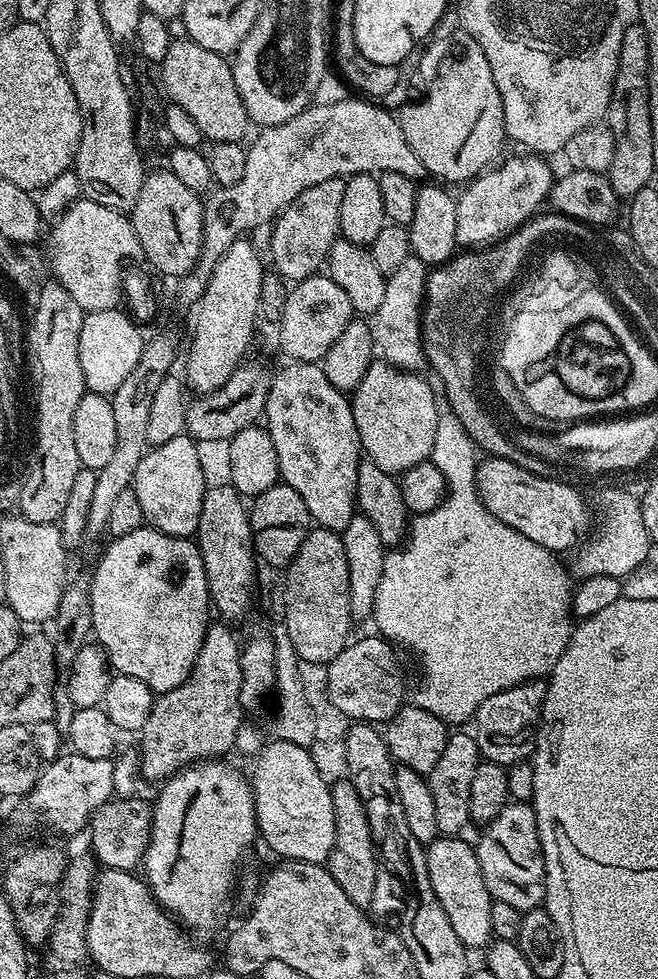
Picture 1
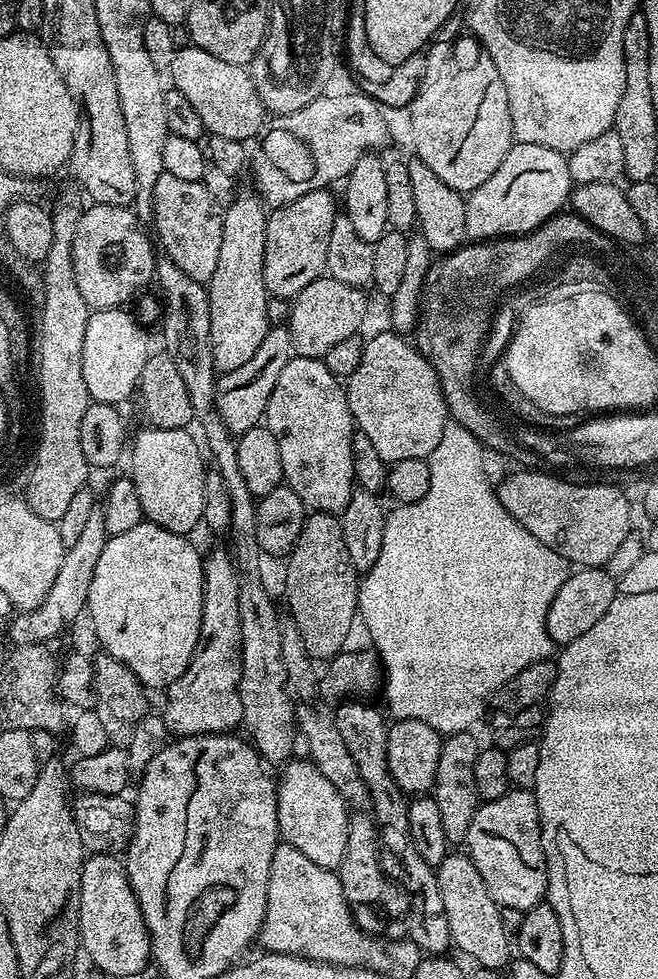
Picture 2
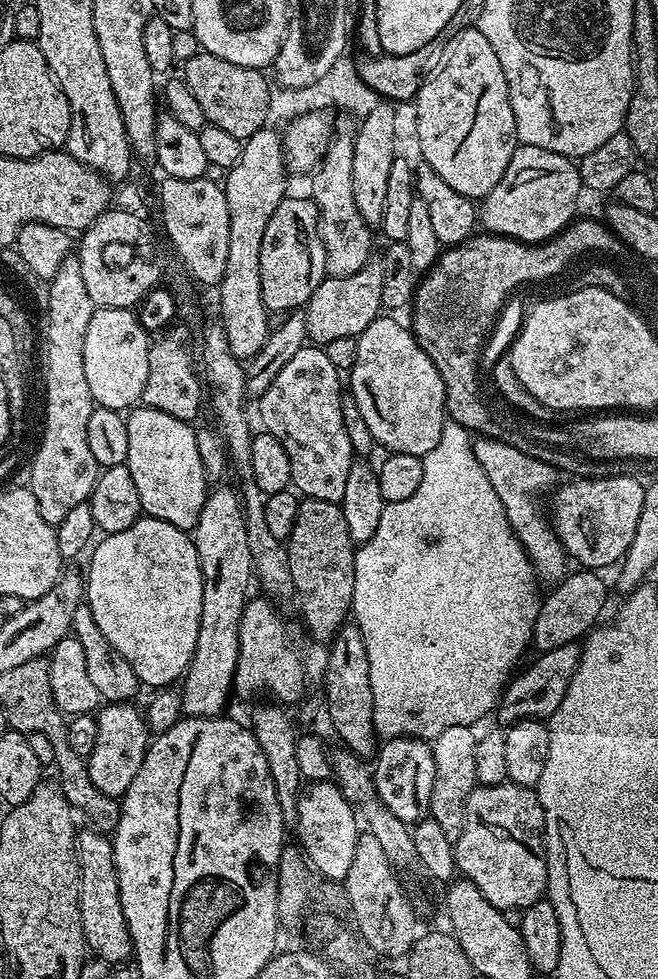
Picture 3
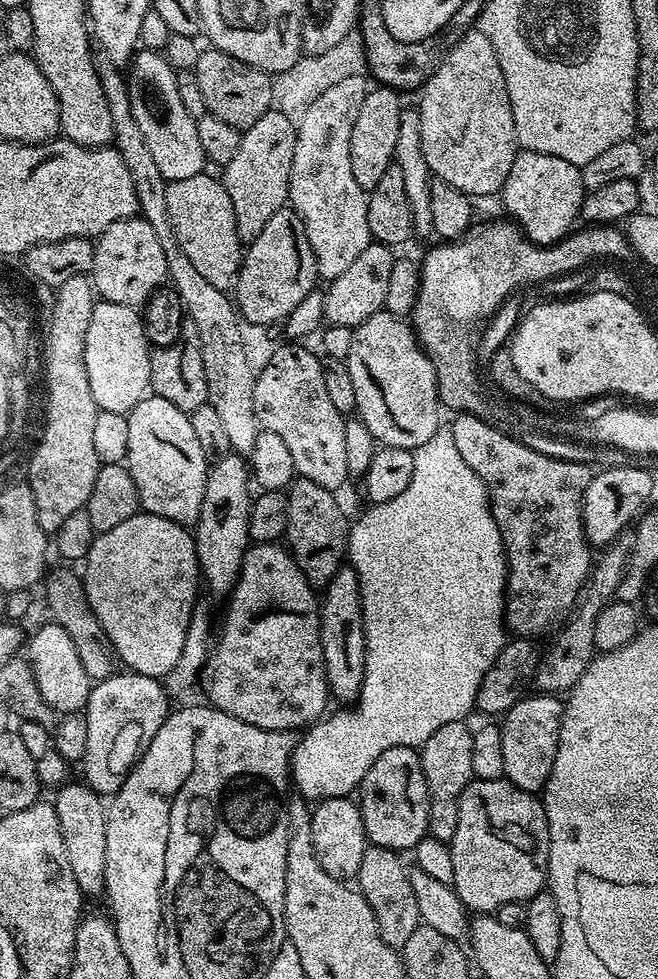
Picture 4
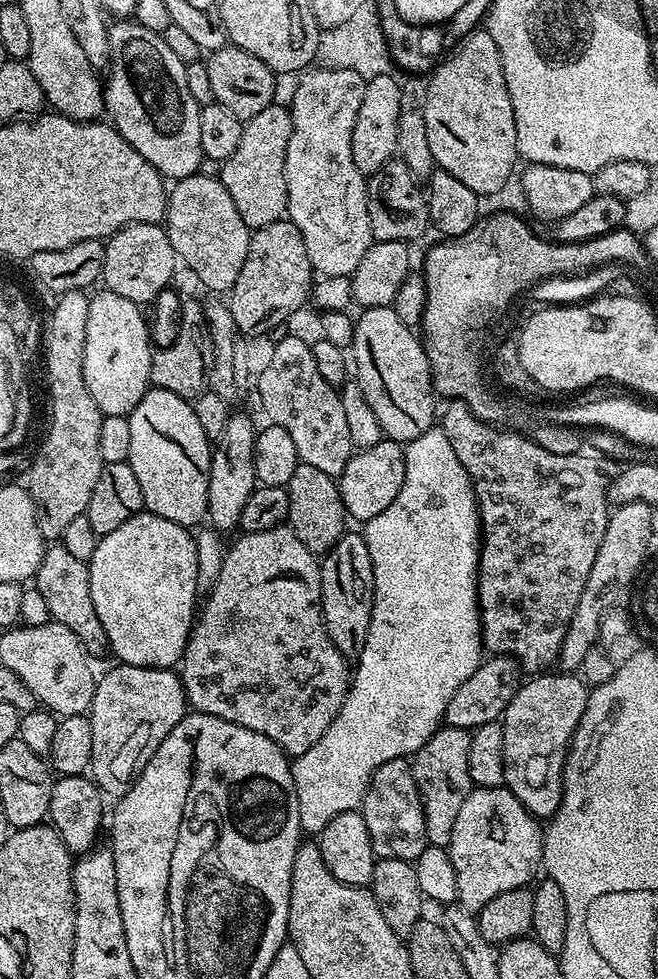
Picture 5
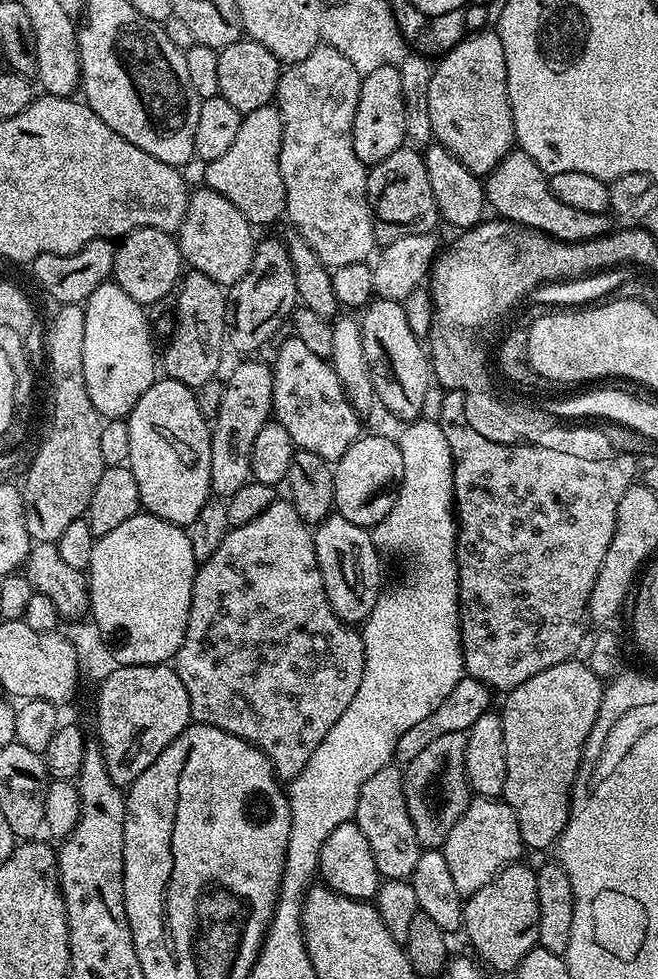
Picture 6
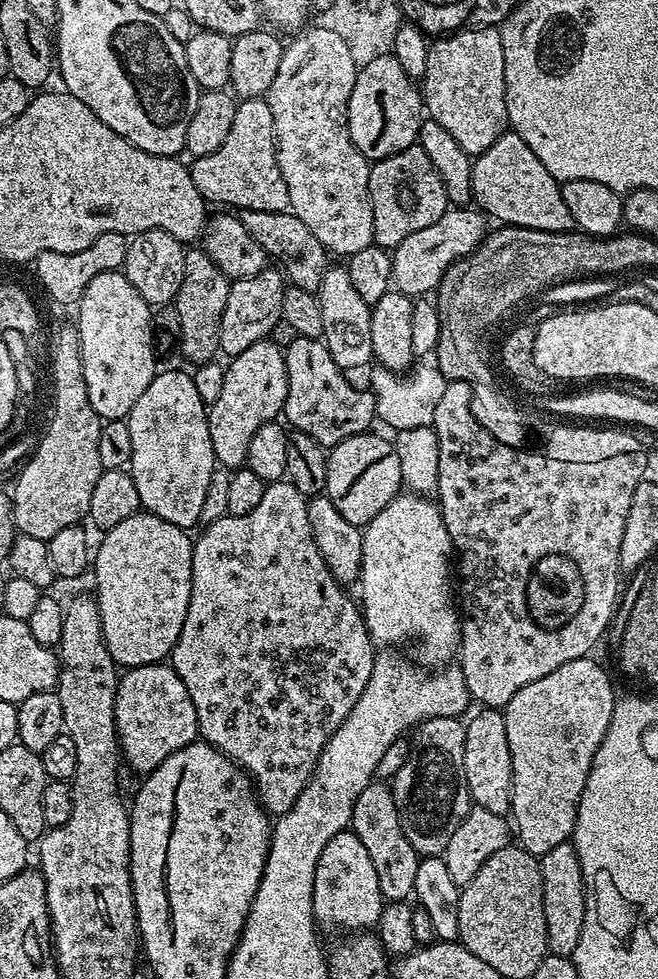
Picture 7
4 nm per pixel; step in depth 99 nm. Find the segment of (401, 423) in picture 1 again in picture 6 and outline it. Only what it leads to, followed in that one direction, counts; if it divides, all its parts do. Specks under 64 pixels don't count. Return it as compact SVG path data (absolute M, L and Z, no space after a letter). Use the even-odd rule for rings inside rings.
M373 299L363 309L359 321L362 330L362 350L370 366L370 378L374 382L379 407L381 409L384 407L390 415L397 416L400 422L421 419L425 415L424 403L430 387L430 357L421 337L416 336L414 330L410 330L410 325L406 323L406 310L403 303L398 300Z

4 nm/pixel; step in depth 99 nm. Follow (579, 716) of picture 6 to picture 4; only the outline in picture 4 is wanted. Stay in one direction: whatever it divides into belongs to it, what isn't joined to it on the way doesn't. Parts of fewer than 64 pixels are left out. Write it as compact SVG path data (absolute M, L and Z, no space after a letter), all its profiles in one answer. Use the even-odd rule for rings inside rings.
M556 694L532 695L525 695L509 712L505 712L498 727L502 734L504 776L514 786L536 794L543 789L554 766L564 705Z

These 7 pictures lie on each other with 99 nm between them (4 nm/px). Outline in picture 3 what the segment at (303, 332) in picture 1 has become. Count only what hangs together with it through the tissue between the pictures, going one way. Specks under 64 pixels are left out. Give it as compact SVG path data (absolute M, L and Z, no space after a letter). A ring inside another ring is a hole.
M370 262L358 270L358 274L345 276L328 276L314 290L303 309L306 318L308 340L313 345L323 346L334 342L334 338L358 337L370 322L381 315L382 302L382 266L378 262Z

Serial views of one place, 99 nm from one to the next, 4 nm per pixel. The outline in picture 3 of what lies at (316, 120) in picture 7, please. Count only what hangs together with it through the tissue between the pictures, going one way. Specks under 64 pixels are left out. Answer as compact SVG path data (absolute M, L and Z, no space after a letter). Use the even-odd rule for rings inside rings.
M340 136L328 141L328 149L325 150L318 167L311 173L312 192L310 199L316 204L320 215L320 237L322 246L326 250L326 273L328 276L345 276L346 274L358 274L362 266L370 263L368 256L372 252L373 229L364 221L362 214L358 214L358 206L354 203L354 182L350 182L350 174L354 170L354 146L353 137Z

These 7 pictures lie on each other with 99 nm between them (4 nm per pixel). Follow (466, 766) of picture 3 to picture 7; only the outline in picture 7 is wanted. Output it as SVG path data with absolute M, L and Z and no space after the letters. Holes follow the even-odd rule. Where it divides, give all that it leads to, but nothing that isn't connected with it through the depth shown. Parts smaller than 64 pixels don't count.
M435 716L415 725L410 736L412 745L406 762L390 781L394 802L398 806L398 818L402 822L402 834L406 834L406 838L410 838L410 846L414 846L414 850L421 858L443 856L446 842L450 842L454 830L458 830L458 826L462 826L466 814L474 807L472 795L466 786L466 774L462 766L462 750L466 742L464 725L463 719L454 716Z

